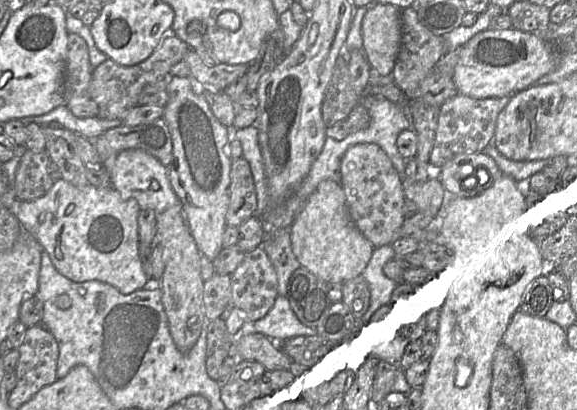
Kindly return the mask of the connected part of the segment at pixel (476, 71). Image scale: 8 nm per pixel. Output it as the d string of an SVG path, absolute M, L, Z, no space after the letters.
M488 28L473 36L462 48L455 67L454 82L459 94L475 99L512 96L532 85L536 80L551 72L557 65L558 51L550 42L543 41L532 32L523 32L515 28Z

